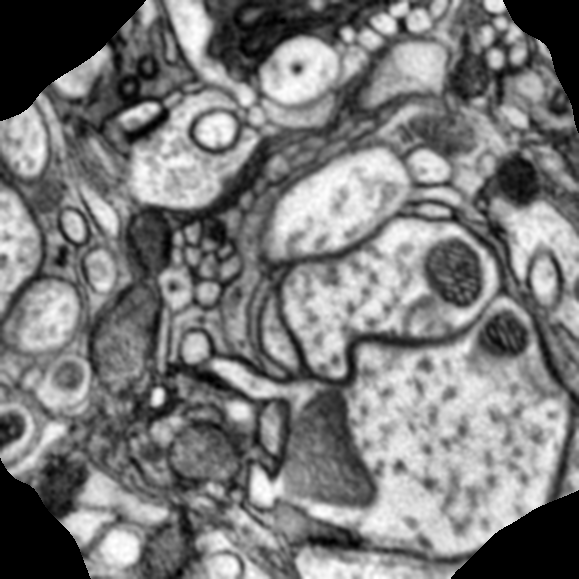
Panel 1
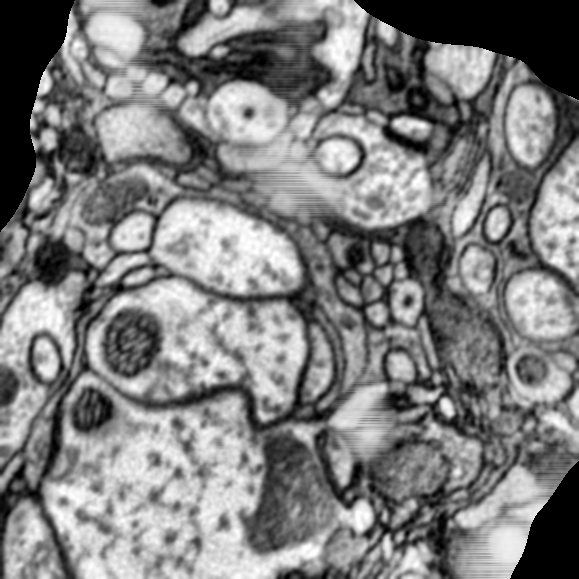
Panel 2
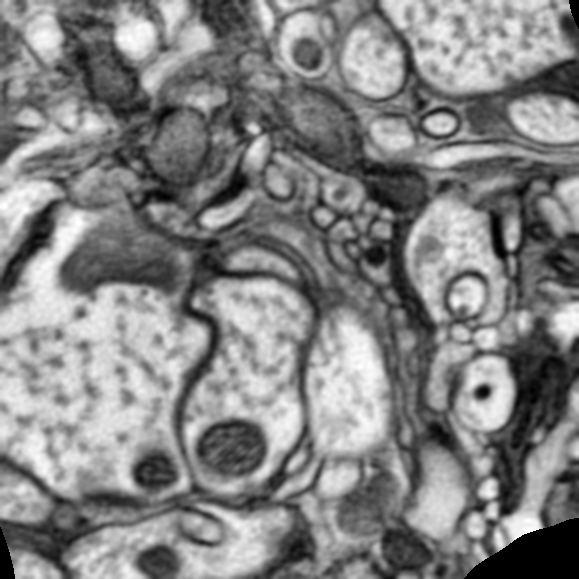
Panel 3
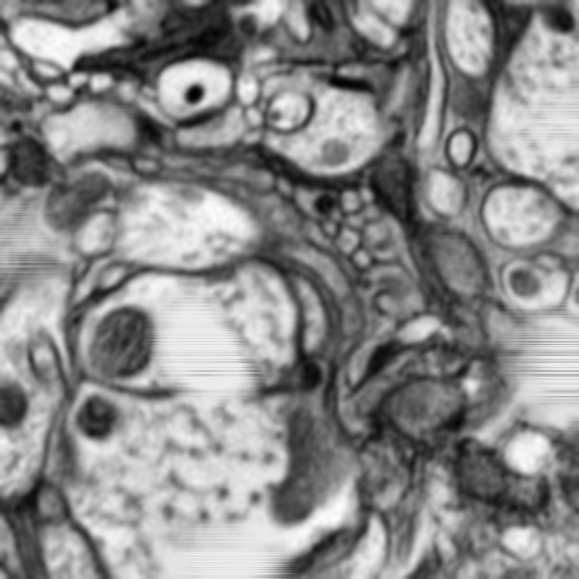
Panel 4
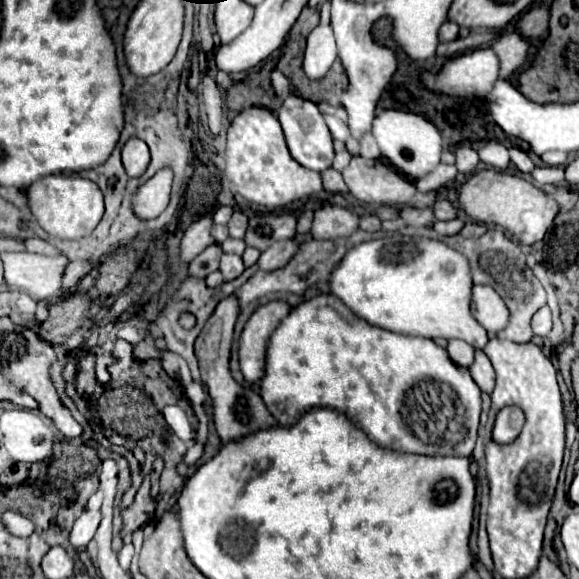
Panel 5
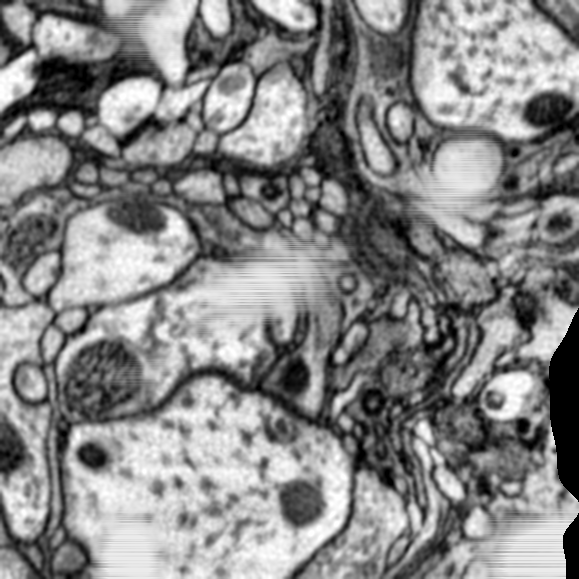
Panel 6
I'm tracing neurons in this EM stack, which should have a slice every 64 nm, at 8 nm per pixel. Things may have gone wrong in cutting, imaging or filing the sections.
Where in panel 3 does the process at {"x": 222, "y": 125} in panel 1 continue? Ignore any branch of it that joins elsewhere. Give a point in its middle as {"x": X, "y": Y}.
{"x": 468, "y": 295}

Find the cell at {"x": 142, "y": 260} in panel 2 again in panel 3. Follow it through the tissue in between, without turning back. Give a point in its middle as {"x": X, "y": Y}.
{"x": 292, "y": 486}

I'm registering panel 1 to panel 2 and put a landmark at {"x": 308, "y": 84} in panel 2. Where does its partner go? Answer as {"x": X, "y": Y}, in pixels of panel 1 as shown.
{"x": 232, "y": 54}

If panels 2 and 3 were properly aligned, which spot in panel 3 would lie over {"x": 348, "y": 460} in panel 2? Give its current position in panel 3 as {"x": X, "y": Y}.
{"x": 174, "y": 206}

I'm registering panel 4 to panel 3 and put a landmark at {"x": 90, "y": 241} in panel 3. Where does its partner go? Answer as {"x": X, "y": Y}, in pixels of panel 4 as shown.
{"x": 328, "y": 491}

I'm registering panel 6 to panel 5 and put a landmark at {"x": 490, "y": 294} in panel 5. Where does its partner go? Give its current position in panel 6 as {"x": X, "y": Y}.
{"x": 47, "y": 259}

